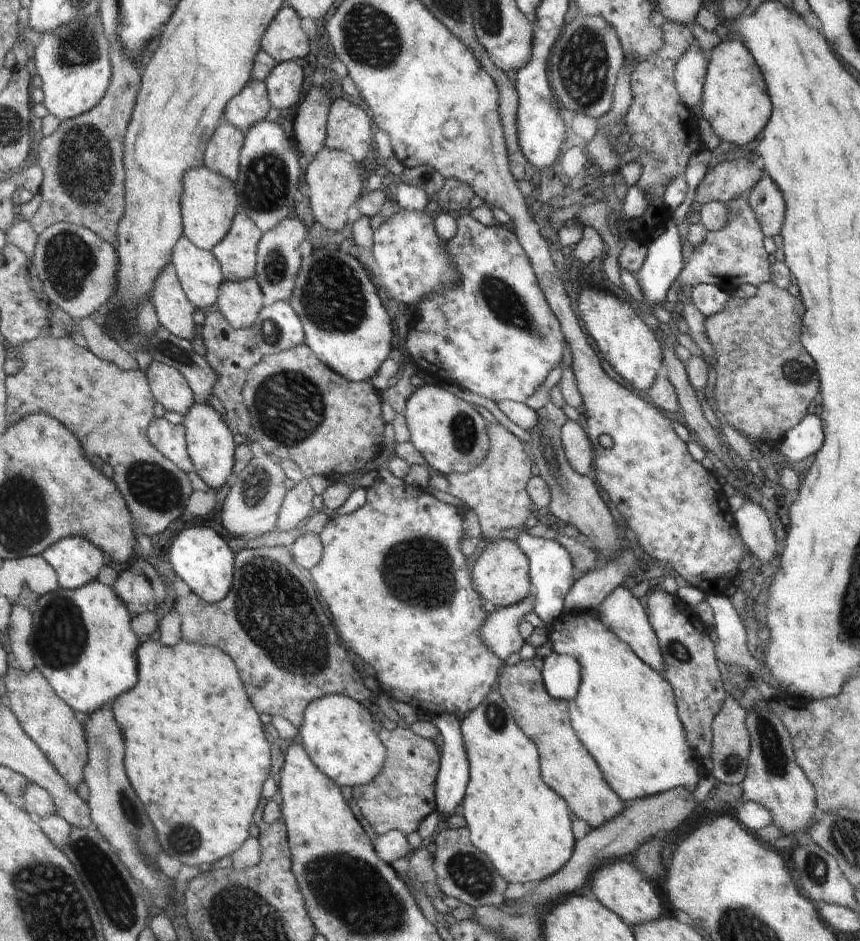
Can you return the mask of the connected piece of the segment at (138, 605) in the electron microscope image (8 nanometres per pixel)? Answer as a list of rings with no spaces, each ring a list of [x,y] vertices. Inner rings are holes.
[[[126,569],[119,572],[114,583],[114,589],[125,602],[132,615],[146,611],[154,612],[156,610],[152,584],[142,574],[134,574],[134,572]]]

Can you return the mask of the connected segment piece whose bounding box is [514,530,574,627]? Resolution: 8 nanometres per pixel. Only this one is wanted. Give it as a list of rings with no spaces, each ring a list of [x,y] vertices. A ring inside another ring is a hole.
[[[527,530],[521,531],[515,543],[522,549],[529,562],[531,578],[531,595],[535,598],[535,613],[545,622],[546,626],[552,626],[561,616],[563,610],[563,598],[568,594],[572,586],[571,577],[574,568],[570,554],[555,538],[534,537]]]

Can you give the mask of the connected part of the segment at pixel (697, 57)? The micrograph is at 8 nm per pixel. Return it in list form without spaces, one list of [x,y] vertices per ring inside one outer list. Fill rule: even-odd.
[[[698,46],[688,49],[675,64],[676,90],[691,111],[701,104],[707,64],[707,56]]]

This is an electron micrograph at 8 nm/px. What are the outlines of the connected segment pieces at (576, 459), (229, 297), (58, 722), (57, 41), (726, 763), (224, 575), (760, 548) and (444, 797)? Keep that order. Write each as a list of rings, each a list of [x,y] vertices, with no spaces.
[[[568,419],[560,428],[561,443],[572,469],[587,475],[593,468],[594,454],[587,431],[580,422]]]
[[[254,277],[223,281],[218,289],[216,308],[234,327],[252,326],[260,309],[266,304],[263,292]]]
[[[15,667],[7,668],[5,685],[8,707],[21,721],[21,727],[37,743],[48,757],[50,764],[67,785],[76,790],[78,784],[85,780],[85,768],[89,762],[85,729],[76,719],[74,709],[63,701],[46,677],[36,668],[29,673]]]
[[[100,16],[76,18],[62,27],[31,38],[31,65],[42,79],[43,104],[50,114],[61,119],[74,119],[92,110],[105,96],[112,78],[109,42]]]
[[[728,694],[718,716],[714,720],[712,744],[712,774],[718,782],[724,784],[741,784],[747,773],[749,752],[751,749],[751,736],[746,724],[746,713],[732,694]]]
[[[190,526],[182,530],[173,540],[169,561],[176,574],[191,588],[191,592],[210,604],[222,600],[231,589],[235,554],[227,541],[212,528]]]
[[[744,500],[733,515],[744,544],[767,568],[776,555],[776,537],[766,512],[758,503]]]
[[[442,713],[434,715],[430,720],[436,725],[444,741],[444,744],[442,744],[439,771],[434,783],[436,810],[438,810],[440,814],[443,813],[450,816],[454,814],[454,810],[456,810],[463,801],[469,781],[469,764],[467,763],[467,754],[465,753],[465,745],[463,744],[463,736],[461,733],[461,718],[456,715]]]

